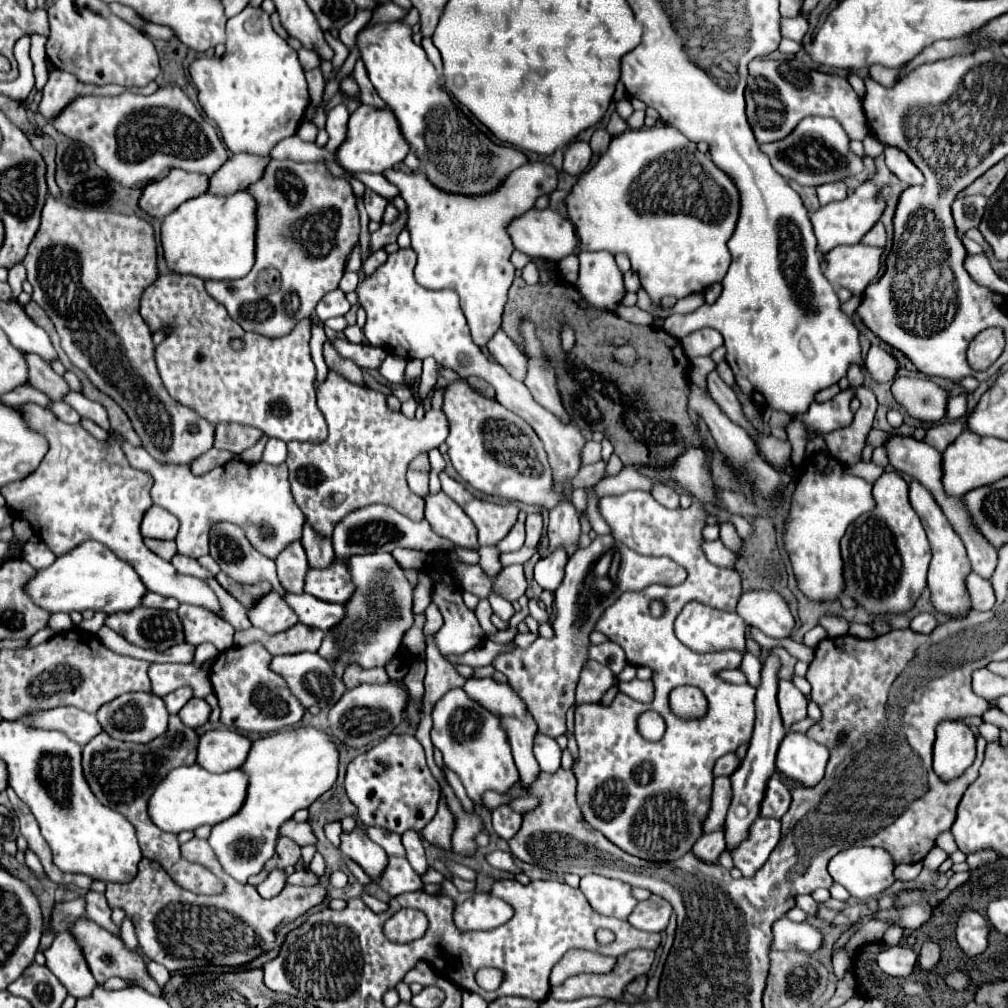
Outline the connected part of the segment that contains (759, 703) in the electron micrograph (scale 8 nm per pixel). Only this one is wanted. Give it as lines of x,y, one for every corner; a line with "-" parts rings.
770,653
764,659
762,671
760,671
760,685
756,687
756,727
754,727
754,735
748,747
748,753
744,757
744,761
738,765
738,771
734,771
734,775
730,775
732,781
732,803
726,815
726,823
724,823
724,831
726,831
726,847
732,849
736,847
742,839
746,839
748,835
748,827
752,825
752,821
758,817
758,809
760,809
760,801
764,797
764,789
766,789
766,781
770,779
770,775
774,773
776,765
776,751
780,741
786,735
786,729
782,725
780,719
780,711
778,711
778,703
776,703
776,689
778,689
778,671
780,671
780,659

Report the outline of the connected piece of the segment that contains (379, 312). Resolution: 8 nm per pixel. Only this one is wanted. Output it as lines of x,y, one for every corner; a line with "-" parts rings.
398,249
390,253
386,263
380,265
370,277
364,277
358,287
358,303
364,307
368,321
364,325
364,335
370,345
382,347
388,353
400,355
404,359
426,359
434,357
440,365
454,369
462,377
482,377
496,389
496,401
502,403
506,409
522,417
542,439
544,449
548,453
548,461
554,473
556,483
570,483
580,465
582,465
582,449
586,439
582,433
570,423
560,423
550,411
534,401
530,391
524,383
512,379
504,367
494,363
472,339
462,309
458,305
458,295
454,291
432,291
424,289
414,281
414,251
412,249

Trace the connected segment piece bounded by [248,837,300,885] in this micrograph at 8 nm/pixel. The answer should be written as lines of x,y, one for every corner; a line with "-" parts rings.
280,837
278,839
278,845
276,845
276,855
266,863
266,867
256,875
252,877
248,883
250,885
258,885
262,879
266,879
266,873
274,871
274,869
280,869
280,867
288,867
288,865
294,865
294,855
298,855
298,843
294,843
292,839
286,839
286,837

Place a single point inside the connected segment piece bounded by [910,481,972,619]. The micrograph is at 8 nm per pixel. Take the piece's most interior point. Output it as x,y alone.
947,577

